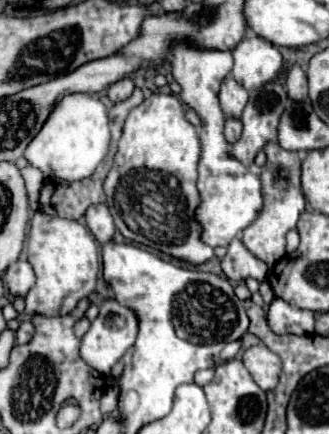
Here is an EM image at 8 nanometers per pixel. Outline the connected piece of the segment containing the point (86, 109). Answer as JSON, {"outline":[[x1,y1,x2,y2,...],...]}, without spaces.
{"outline":[[67,94,67,98,57,102,55,110,51,110,51,118,47,118,39,134,27,146,25,158,47,178,73,182,93,174,97,164,109,152,109,142,111,132,105,104,93,94]]}

